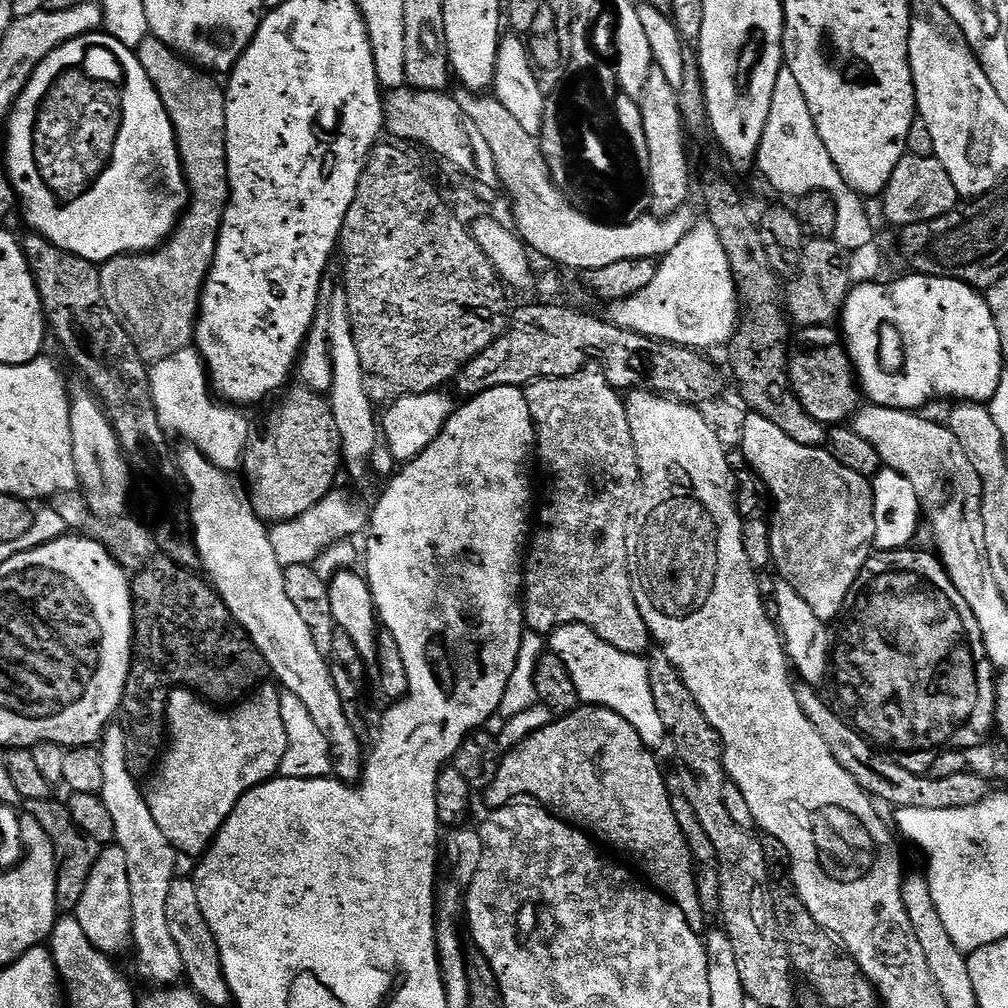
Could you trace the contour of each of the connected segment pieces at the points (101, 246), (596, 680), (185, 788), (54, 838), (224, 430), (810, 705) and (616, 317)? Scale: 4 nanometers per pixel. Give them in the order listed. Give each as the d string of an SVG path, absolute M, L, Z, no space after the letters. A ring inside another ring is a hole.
M91 32L88 36L79 36L52 51L34 70L30 82L8 113L8 165L6 171L12 181L15 199L24 207L24 216L28 219L28 228L39 232L50 243L62 250L78 254L93 262L113 260L125 254L147 254L163 244L175 231L177 224L188 207L188 184L184 178L183 166L180 164L179 148L176 145L175 127L167 114L166 106L159 97L158 90L151 84L137 53L122 46L118 38L107 32Z
M564 624L561 628L555 628L550 634L550 640L552 640L551 651L556 652L558 658L562 658L562 662L566 662L566 670L570 670L570 678L574 678L574 686L585 705L609 708L622 718L626 718L626 722L630 722L630 726L634 726L634 730L638 730L638 734L647 748L656 750L659 749L660 743L665 743L666 733L662 714L658 714L658 706L654 706L654 694L650 692L647 659L631 656L610 646L605 640L598 638L598 634L594 634L594 630L581 624Z
M268 682L251 693L239 706L233 707L231 710L220 710L224 712L215 712L213 705L207 699L201 698L197 693L192 692L189 688L173 688L168 694L168 703L166 705L166 751L163 753L162 759L159 761L158 767L155 769L154 775L146 784L146 799L150 806L150 814L154 814L154 822L158 826L158 830L162 830L162 834L166 834L166 838L171 842L172 847L177 853L193 858L199 857L208 851L210 841L219 832L220 827L228 821L228 816L236 808L236 803L241 800L247 792L252 788L256 788L259 784L265 784L267 780L273 779L279 773L280 763L286 754L286 746L288 739L286 738L286 726L282 722L282 702L280 701L281 689L275 683Z
M56 799L27 801L26 812L27 815L34 818L34 822L38 822L38 826L42 826L42 830L46 830L46 835L50 838L50 842L54 842L56 858L59 861L56 870L56 907L61 913L72 914L75 913L78 902L82 902L82 890L86 890L86 878L90 878L90 870L94 870L94 862L100 857L101 845L96 844L75 824L67 803L63 799Z
M195 347L180 349L153 363L148 377L160 425L173 437L181 436L185 445L198 449L214 466L229 474L235 473L235 468L237 471L241 467L250 435L248 420L239 407L225 406L214 398L210 377Z
M796 682L793 683L792 689L798 698L798 706L802 706L802 714L806 714L810 726L814 726L814 730L818 730L818 734L822 734L826 746L830 746L830 754L834 754L834 758L842 766L842 770L849 772L858 782L858 786L879 801L881 805L883 805L882 803L893 804L893 809L896 810L901 808L950 810L962 806L974 806L990 795L990 787L988 788L987 782L982 777L975 776L975 771L972 770L950 774L950 778L938 778L923 772L906 770L906 766L899 759L874 750L873 745L869 744L839 711L836 713L816 693L819 691L813 685Z
M706 218L697 219L696 224L659 261L650 286L638 290L638 294L627 296L625 300L613 300L607 305L607 319L619 328L631 332L640 332L644 336L652 336L655 340L664 340L668 344L680 344L693 350L709 350L727 345L736 332L738 323L738 297L736 283L730 270L730 262L726 262L726 250L722 250L722 242L718 242L718 234L714 234L714 226Z

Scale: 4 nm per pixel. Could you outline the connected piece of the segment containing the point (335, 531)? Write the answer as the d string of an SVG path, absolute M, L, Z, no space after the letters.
M333 487L326 498L322 498L317 506L306 510L305 514L284 520L269 529L274 556L280 565L288 567L312 564L324 549L340 540L354 538L358 533L361 535L371 524L371 503L368 504L358 493L340 487Z

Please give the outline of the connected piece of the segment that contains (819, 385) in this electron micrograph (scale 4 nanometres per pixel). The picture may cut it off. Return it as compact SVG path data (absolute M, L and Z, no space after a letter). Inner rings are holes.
M825 326L823 328L805 328L799 334L800 337L795 337L794 340L794 351L791 353L788 362L788 377L792 383L792 389L794 394L798 398L798 402L802 402L802 410L806 410L806 414L810 414L810 418L814 418L818 423L825 426L840 426L845 422L851 421L852 417L856 415L856 409L861 407L862 404L862 389L858 383L858 377L856 375L856 370L852 366L852 360L848 357L848 349L845 348L844 342L839 331L835 332L835 327Z

